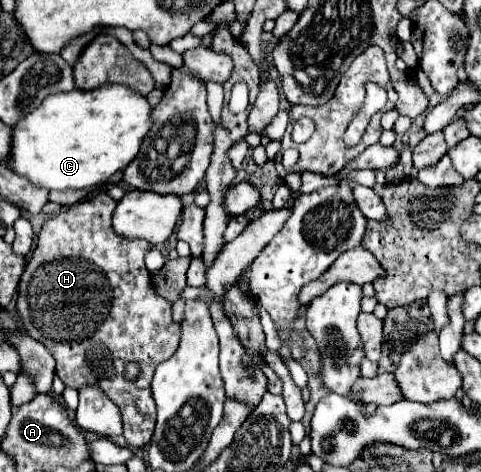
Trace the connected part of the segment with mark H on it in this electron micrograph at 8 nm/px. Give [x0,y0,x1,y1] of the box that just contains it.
[17,191,181,449]

